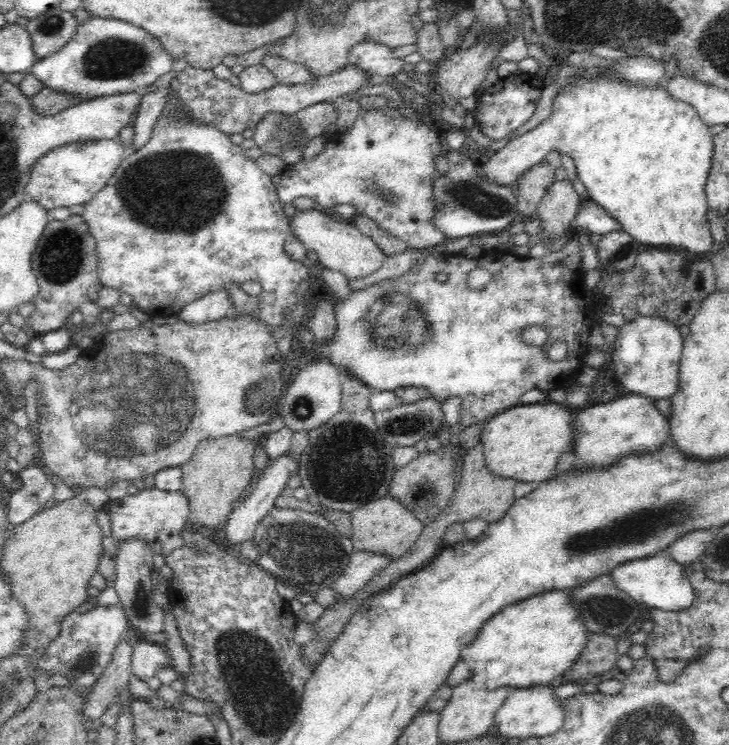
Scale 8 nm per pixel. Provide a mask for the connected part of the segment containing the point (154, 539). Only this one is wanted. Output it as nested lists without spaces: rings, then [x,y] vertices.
[[[154,488],[138,490],[134,496],[126,496],[122,500],[108,503],[110,522],[112,522],[112,536],[118,540],[124,538],[143,538],[157,552],[170,554],[172,550],[184,544],[182,530],[190,518],[189,500],[182,491],[168,492]]]

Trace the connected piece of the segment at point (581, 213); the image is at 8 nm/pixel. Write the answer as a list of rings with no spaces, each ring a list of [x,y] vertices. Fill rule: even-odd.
[[[592,204],[578,209],[576,231],[586,231],[594,238],[622,229],[623,226],[603,206]]]

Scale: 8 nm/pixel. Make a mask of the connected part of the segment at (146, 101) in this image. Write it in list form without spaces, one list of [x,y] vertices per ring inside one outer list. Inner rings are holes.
[[[158,88],[154,92],[141,95],[141,102],[131,124],[134,129],[133,141],[134,148],[142,148],[152,133],[152,128],[162,114],[162,110],[168,101],[168,89]]]

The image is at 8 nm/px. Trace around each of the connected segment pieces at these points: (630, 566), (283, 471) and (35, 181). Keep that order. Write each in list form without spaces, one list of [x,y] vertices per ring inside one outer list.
[[[665,551],[650,557],[639,558],[613,568],[609,575],[618,589],[624,590],[636,602],[644,602],[652,609],[678,611],[690,608],[695,599],[694,588],[686,574],[688,566],[676,562]]]
[[[288,452],[278,456],[277,458],[268,458],[268,464],[264,470],[255,477],[254,490],[250,492],[250,496],[241,500],[241,505],[238,506],[231,514],[228,514],[227,524],[219,533],[221,542],[230,547],[237,548],[244,540],[250,540],[255,534],[258,524],[266,518],[270,510],[274,508],[274,498],[278,497],[282,490],[287,488],[289,477],[293,473],[300,472],[300,459],[292,459]]]
[[[117,139],[78,141],[55,148],[31,166],[31,177],[26,185],[28,197],[50,210],[57,206],[88,203],[99,190],[102,190],[114,170],[124,158],[123,144]]]

